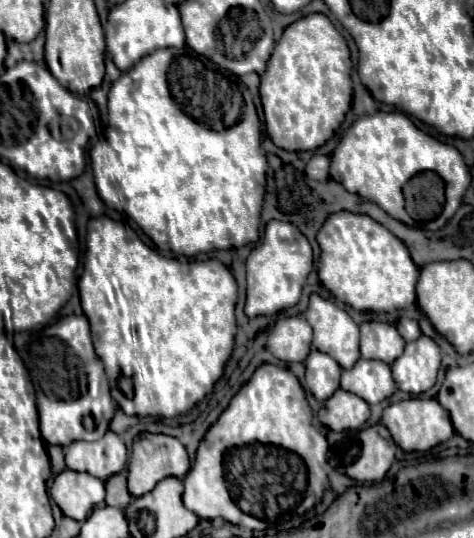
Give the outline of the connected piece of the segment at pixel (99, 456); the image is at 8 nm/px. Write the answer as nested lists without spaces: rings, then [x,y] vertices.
[[[109,430],[97,442],[71,442],[65,446],[65,462],[75,472],[89,472],[107,480],[127,463],[127,448],[121,436]]]

